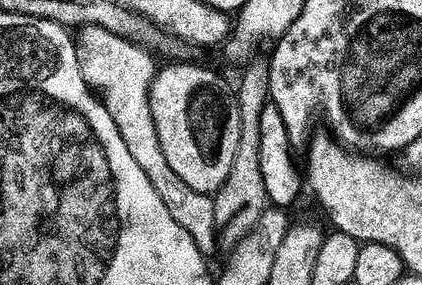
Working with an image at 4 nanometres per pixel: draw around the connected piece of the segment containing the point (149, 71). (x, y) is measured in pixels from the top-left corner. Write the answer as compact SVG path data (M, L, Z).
M100 27L82 28L75 39L75 48L79 68L88 87L106 105L106 111L113 117L129 153L149 177L165 209L173 217L173 221L177 221L177 225L181 225L185 233L193 237L203 256L211 257L217 251L212 196L189 189L189 185L185 185L185 181L181 181L181 177L177 177L177 173L169 169L169 161L165 161L165 153L161 153L150 100L151 81L157 74L156 56L147 48L131 43L125 37L117 37L117 33L109 33L109 29Z

